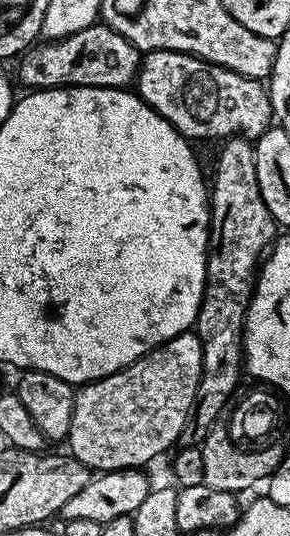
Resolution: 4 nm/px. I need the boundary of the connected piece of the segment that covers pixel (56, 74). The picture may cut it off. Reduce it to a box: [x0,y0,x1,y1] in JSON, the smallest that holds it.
[20,23,143,90]

